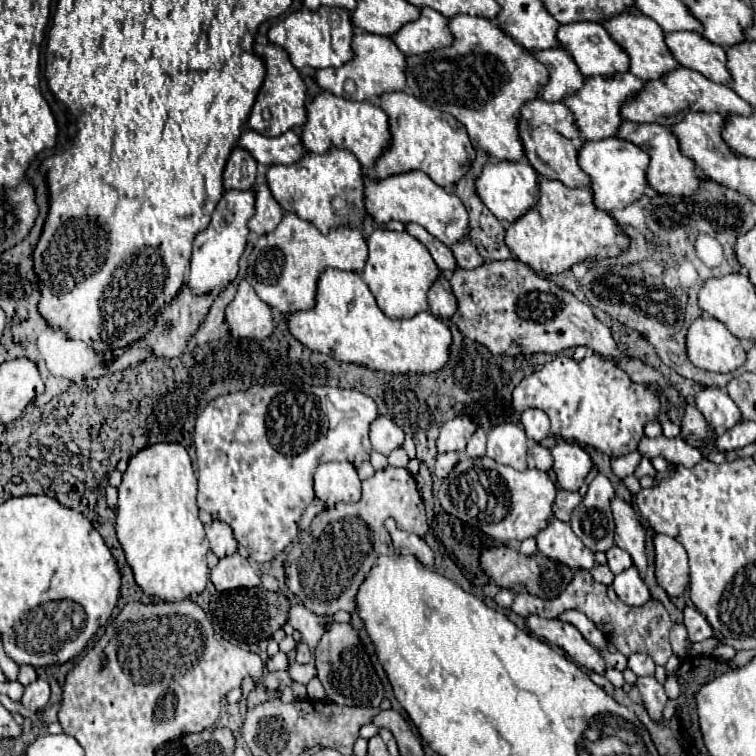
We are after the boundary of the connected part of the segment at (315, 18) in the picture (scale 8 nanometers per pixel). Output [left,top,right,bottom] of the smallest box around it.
[267,7,353,69]

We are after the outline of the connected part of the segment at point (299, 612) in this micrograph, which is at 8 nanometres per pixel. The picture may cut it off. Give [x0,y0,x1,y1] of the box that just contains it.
[289,605,349,651]

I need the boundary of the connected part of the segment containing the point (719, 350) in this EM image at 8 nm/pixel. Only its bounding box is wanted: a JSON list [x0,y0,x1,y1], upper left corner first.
[685,315,745,373]

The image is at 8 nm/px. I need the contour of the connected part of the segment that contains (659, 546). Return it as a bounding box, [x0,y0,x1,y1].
[653,533,689,597]

